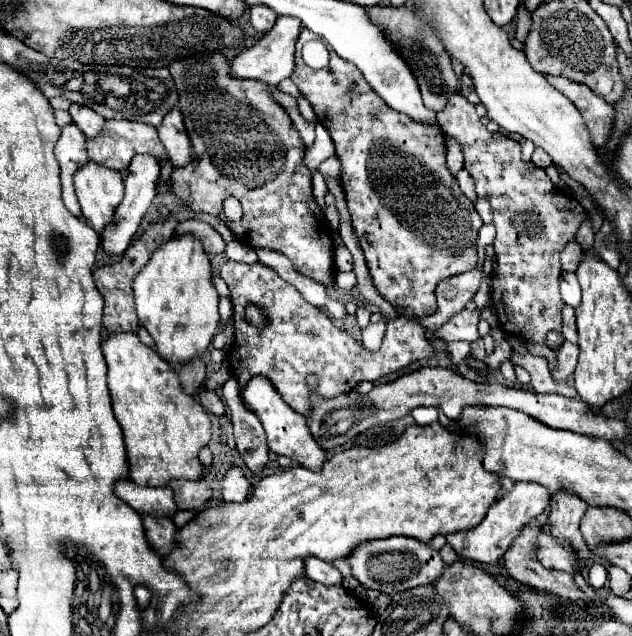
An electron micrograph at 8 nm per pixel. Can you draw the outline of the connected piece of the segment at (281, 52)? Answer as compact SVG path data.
M279 17L275 27L251 49L243 49L233 61L231 61L231 77L237 79L259 79L265 81L267 85L275 87L279 81L289 77L295 69L295 41L301 33L301 21L295 21L295 17Z

